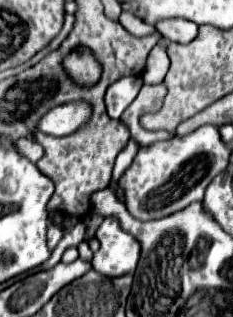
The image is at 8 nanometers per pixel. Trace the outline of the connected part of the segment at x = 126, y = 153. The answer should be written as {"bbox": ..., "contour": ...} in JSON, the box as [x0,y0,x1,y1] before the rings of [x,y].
{"bbox":[110,139,138,189],"contour":[[[132,139],[128,141],[126,149],[120,153],[120,157],[116,159],[116,167],[114,167],[114,173],[112,173],[112,181],[110,181],[110,189],[116,189],[118,187],[118,179],[124,175],[124,171],[132,165],[134,157],[138,153],[138,143],[134,143]]]}

